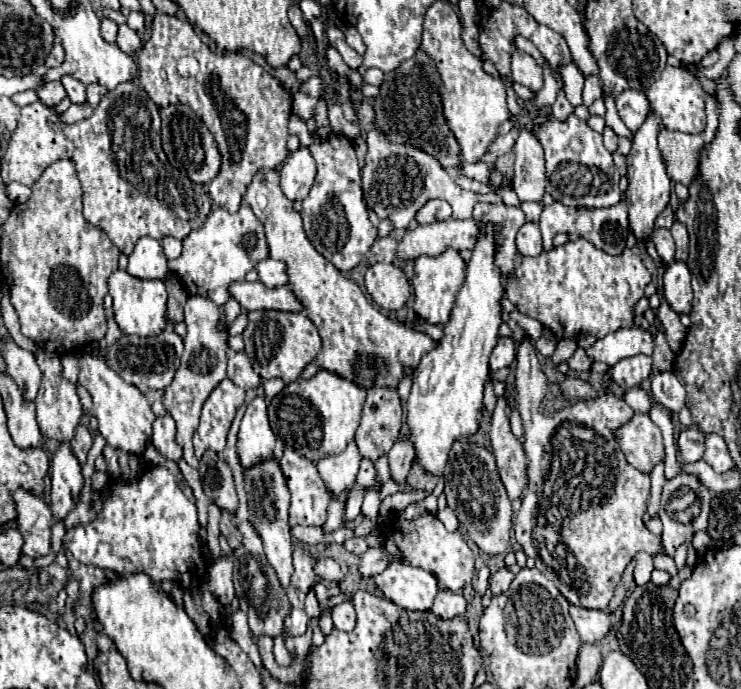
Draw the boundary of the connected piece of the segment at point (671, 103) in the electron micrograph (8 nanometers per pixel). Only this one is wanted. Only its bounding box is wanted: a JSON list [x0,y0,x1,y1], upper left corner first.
[646,66,706,134]

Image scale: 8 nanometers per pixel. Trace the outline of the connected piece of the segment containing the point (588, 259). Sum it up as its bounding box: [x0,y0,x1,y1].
[504,238,650,338]

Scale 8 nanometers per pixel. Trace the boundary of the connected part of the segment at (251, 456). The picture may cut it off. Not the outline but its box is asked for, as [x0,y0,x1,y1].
[238,396,276,468]

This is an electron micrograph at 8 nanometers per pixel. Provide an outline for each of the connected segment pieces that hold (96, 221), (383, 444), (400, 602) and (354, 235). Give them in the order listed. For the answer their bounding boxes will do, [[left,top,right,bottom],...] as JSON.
[[2,82,212,254],[356,388,402,460],[374,562,438,610],[302,134,378,272]]

